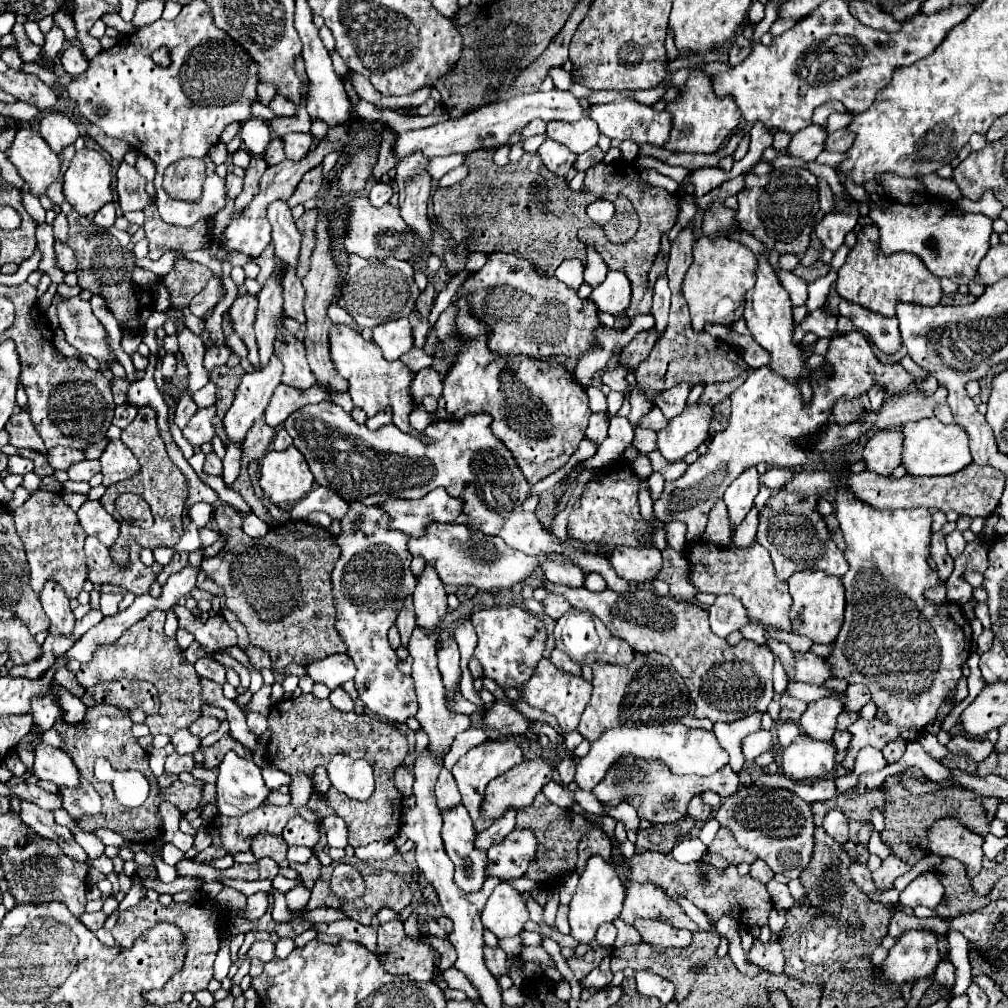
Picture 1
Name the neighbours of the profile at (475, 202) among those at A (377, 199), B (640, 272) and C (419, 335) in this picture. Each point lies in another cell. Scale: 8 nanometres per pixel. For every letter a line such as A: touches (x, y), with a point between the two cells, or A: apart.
A: apart
B: touches (579, 230)
C: apart

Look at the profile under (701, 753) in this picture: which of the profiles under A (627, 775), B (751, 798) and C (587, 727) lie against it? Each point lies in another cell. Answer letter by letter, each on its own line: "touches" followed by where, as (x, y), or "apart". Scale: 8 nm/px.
A: touches (659, 761)
B: apart
C: touches (653, 725)

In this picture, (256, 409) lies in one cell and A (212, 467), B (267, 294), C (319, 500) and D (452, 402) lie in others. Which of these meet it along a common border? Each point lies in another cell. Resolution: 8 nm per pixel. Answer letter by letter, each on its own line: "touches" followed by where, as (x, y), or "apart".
A: touches (224, 468)
B: touches (264, 367)
C: apart
D: apart

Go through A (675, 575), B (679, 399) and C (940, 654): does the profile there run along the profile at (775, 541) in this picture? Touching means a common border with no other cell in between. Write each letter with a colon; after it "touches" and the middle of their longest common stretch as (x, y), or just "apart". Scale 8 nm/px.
A: apart
B: apart
C: touches (846, 562)

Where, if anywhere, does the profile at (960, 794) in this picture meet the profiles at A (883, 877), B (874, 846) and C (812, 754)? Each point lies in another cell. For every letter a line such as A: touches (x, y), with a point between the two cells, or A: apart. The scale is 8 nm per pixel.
A: touches (901, 860)
B: touches (885, 844)
C: apart

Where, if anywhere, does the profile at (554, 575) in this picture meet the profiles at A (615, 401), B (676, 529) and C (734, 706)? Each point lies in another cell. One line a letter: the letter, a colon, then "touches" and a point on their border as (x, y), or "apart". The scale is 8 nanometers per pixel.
A: apart
B: apart
C: touches (563, 584)

